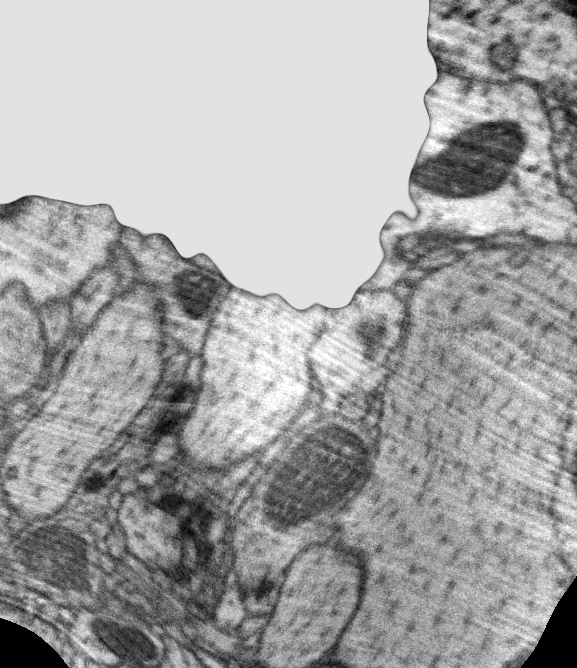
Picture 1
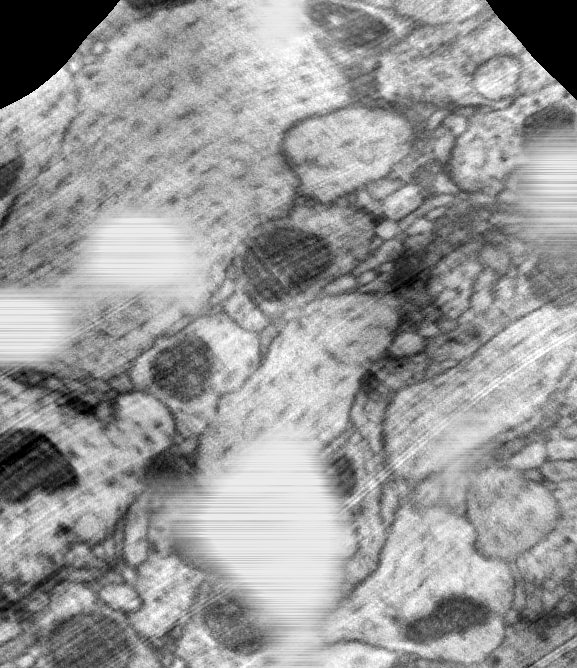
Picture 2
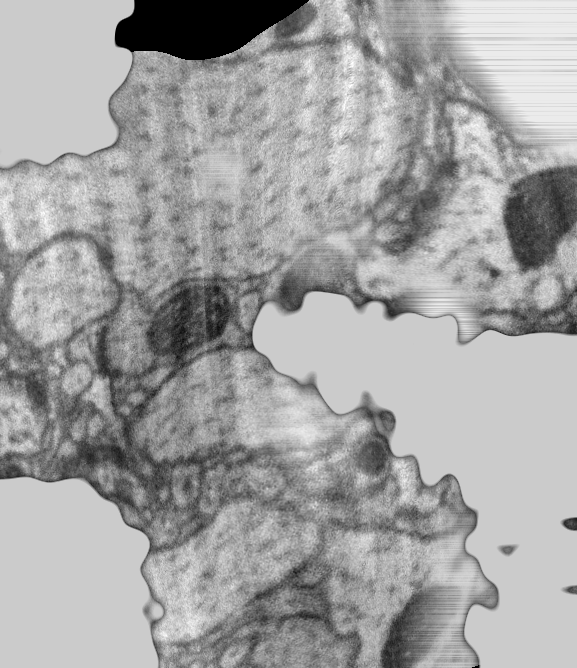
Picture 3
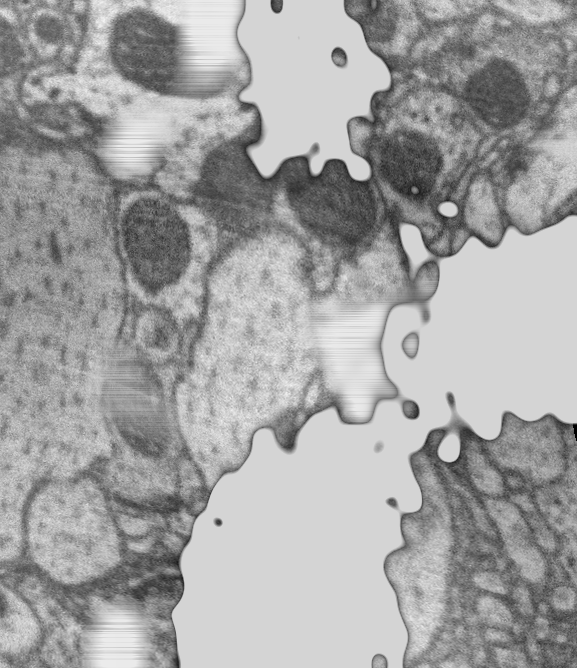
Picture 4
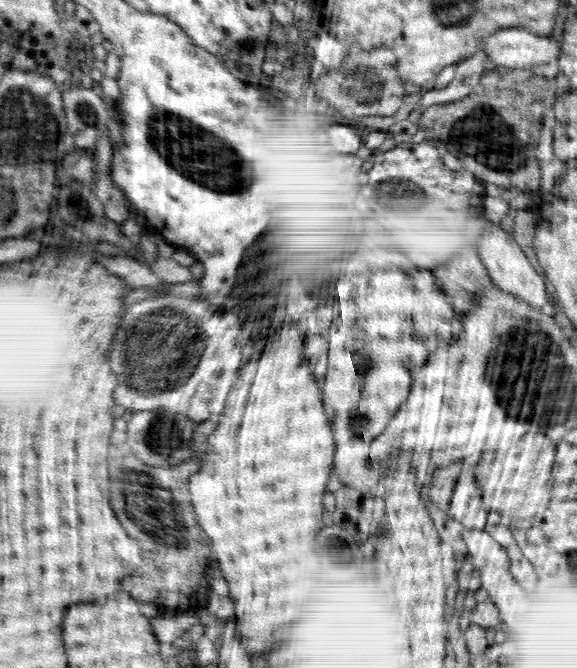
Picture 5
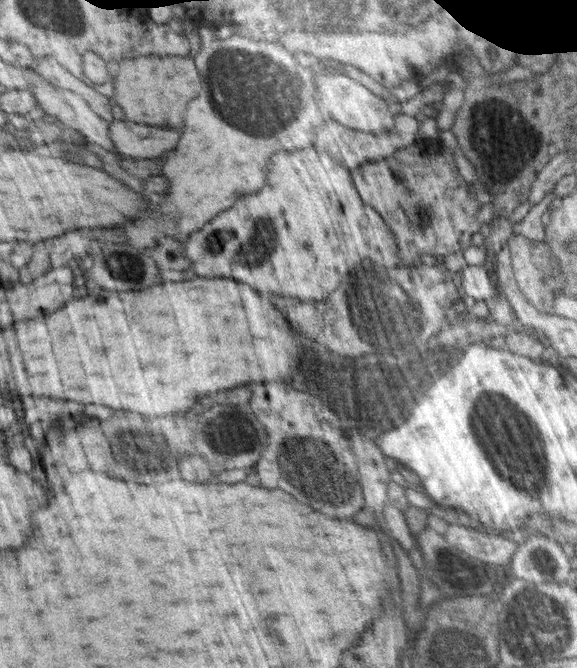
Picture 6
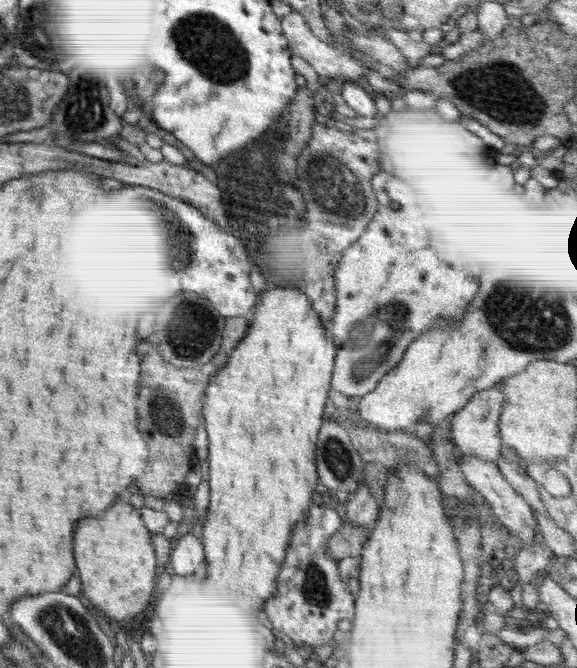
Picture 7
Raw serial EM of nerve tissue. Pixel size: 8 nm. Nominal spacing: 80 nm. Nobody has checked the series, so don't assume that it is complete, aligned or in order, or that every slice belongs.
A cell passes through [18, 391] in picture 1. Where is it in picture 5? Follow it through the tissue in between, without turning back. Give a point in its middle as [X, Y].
[516, 481]

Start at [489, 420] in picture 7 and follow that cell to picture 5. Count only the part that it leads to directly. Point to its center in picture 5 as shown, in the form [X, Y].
[466, 506]

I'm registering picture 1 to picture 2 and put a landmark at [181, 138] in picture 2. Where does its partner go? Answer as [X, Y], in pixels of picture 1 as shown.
[445, 542]

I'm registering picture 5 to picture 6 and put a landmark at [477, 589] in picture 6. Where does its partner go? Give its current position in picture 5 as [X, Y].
[63, 189]

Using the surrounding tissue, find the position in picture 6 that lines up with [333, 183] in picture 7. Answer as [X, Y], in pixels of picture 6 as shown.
[387, 315]

